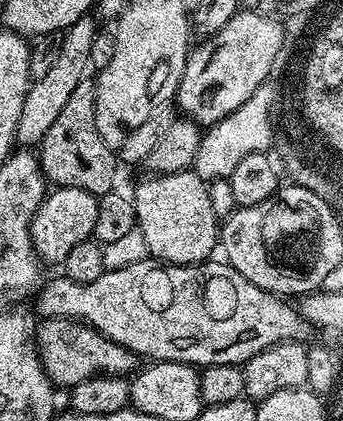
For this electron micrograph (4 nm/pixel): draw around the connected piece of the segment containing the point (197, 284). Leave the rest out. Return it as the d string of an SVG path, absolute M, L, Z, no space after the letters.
M155 259L130 263L121 269L105 271L94 283L74 283L68 277L57 275L40 289L36 309L41 318L71 317L105 333L111 341L125 345L144 359L177 361L183 365L238 365L283 341L307 342L309 322L295 304L285 298L267 293L250 283L246 275L223 260L209 259L198 265L169 265Z

